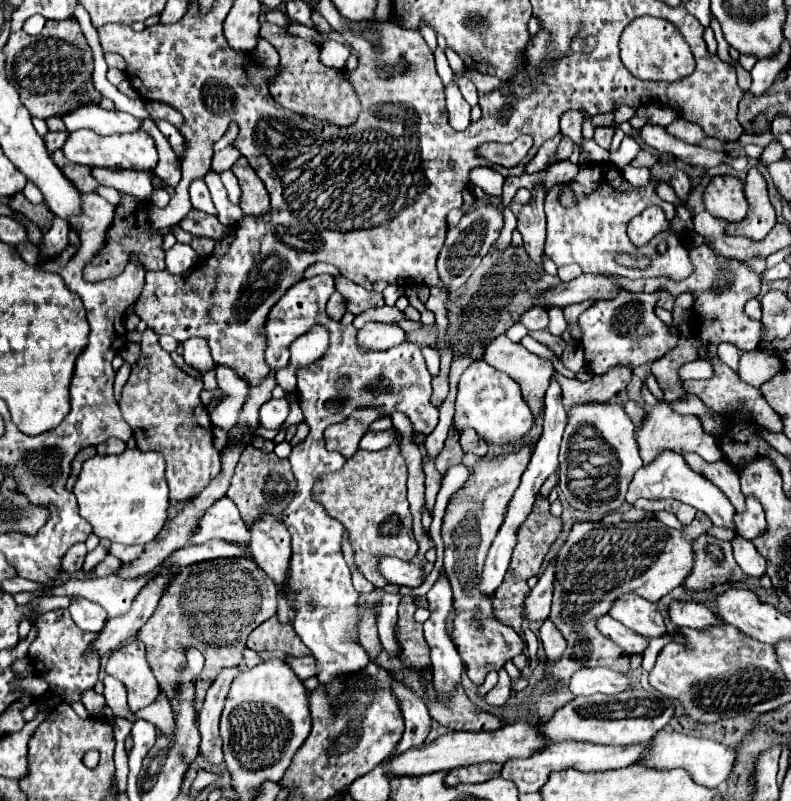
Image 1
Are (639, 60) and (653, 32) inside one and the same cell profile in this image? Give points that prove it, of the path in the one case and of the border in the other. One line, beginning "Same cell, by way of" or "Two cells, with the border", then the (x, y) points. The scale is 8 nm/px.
Same cell, by way of (643, 62)

